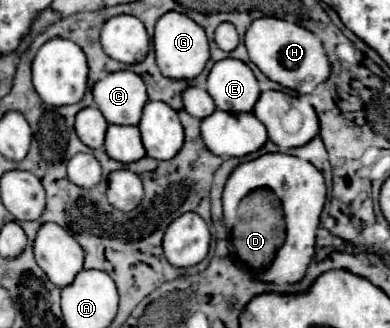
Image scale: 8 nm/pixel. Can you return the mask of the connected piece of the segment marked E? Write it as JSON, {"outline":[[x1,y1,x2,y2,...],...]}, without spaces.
{"outline":[[223,59,217,61,207,77,207,93,213,97,217,109,221,111,229,111,229,113,251,113,261,91,259,91,259,83,253,75,253,71,239,59]]}

